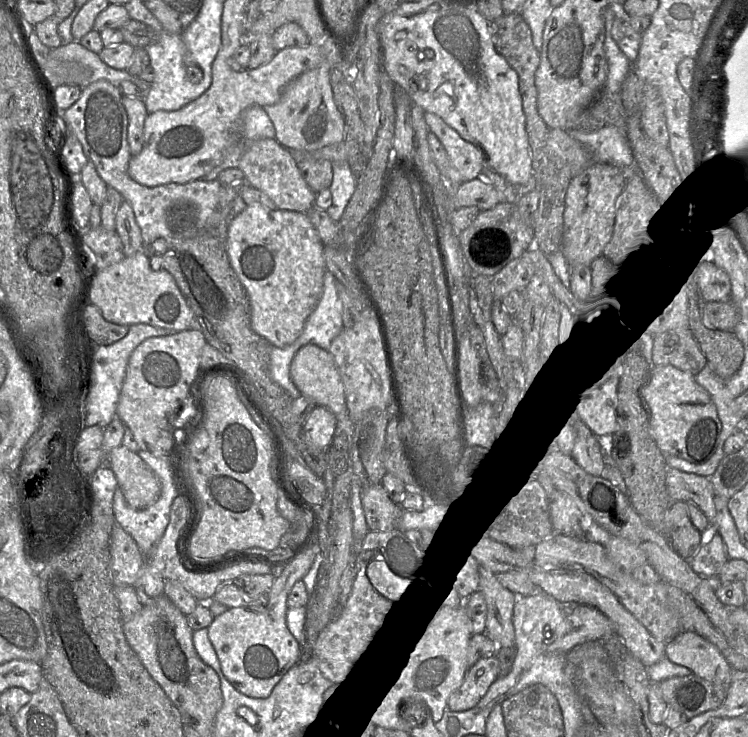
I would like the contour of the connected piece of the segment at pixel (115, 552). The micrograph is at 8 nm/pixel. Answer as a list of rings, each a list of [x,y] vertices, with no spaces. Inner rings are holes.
[[[118,524],[114,525],[110,543],[110,567],[114,582],[114,593],[116,586],[133,586],[143,565],[143,554],[136,542]]]

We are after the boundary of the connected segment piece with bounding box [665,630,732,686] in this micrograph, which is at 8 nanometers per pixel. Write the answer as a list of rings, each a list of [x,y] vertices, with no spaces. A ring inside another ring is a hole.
[[[683,630],[666,643],[665,656],[687,667],[697,676],[715,684],[729,686],[732,667],[713,643],[691,630]]]

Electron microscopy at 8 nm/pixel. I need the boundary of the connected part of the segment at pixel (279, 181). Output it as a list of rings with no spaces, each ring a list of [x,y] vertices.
[[[276,138],[251,142],[244,151],[238,168],[243,171],[249,185],[265,193],[278,209],[307,213],[315,204],[316,193],[302,177],[294,153],[283,147]]]

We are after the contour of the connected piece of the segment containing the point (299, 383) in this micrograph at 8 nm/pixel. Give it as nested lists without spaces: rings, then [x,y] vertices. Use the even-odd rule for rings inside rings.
[[[315,344],[302,346],[294,355],[290,364],[290,376],[301,395],[312,399],[316,405],[328,408],[336,417],[349,417],[344,385],[333,356]]]

